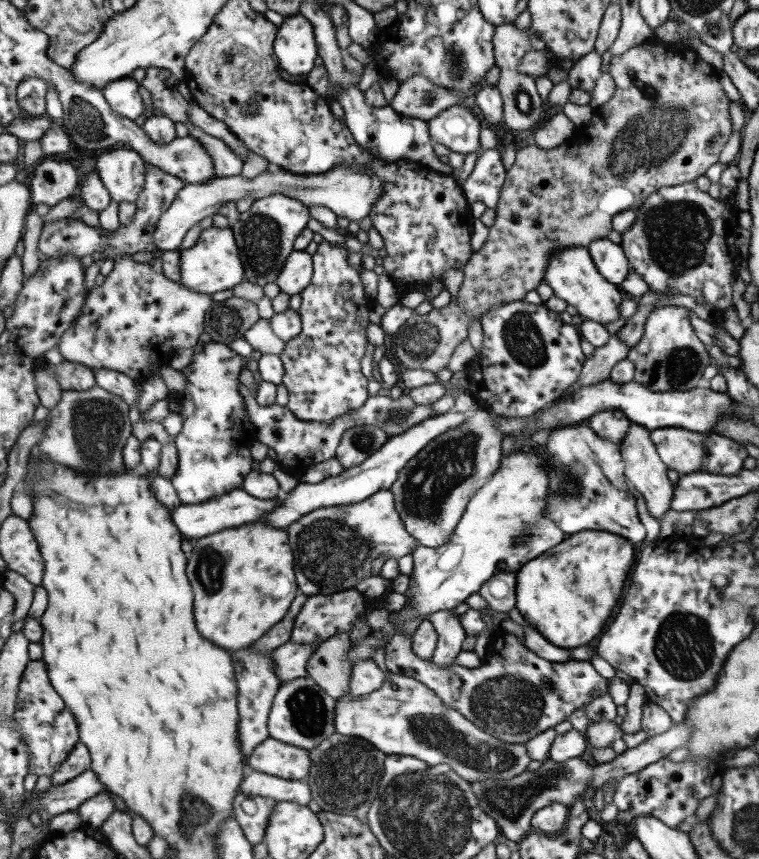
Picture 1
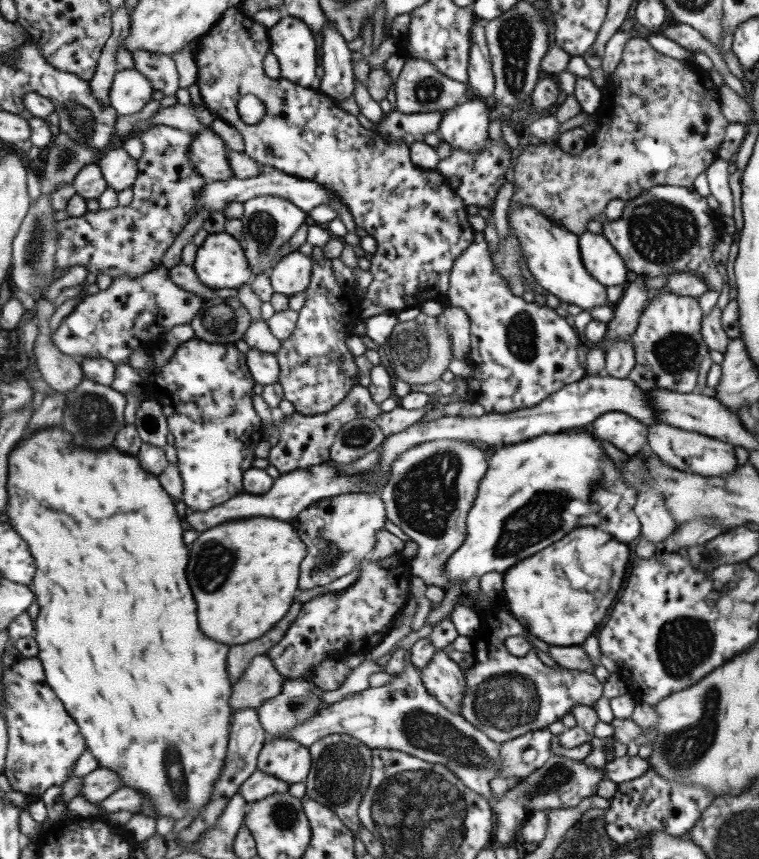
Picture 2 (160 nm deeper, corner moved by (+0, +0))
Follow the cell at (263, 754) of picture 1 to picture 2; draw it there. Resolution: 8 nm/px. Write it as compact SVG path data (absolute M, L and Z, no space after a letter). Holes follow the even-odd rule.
M287 738L268 740L259 755L258 770L289 784L306 783L312 772L311 748Z

